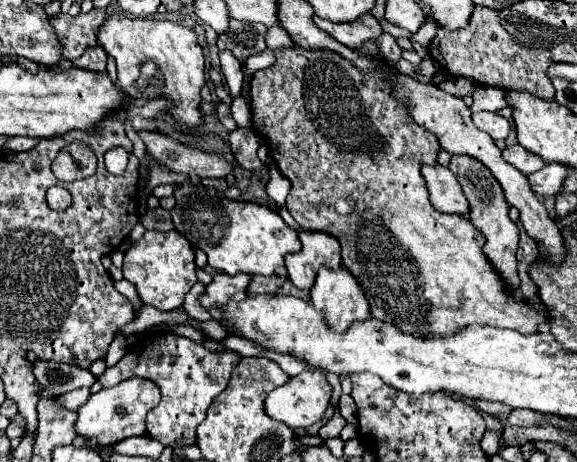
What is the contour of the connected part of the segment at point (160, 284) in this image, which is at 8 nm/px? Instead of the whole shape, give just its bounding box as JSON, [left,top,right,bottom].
[123,230,197,312]

